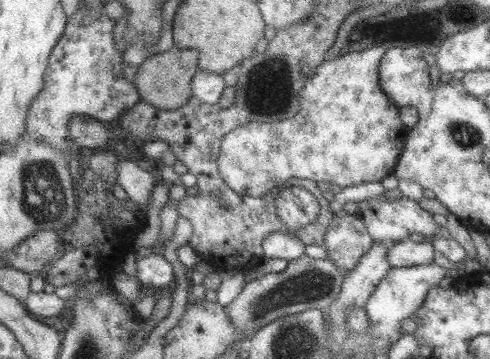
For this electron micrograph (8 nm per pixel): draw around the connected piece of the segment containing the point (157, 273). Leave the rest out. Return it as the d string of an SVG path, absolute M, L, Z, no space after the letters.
M151 253L148 257L135 259L134 263L136 278L142 285L159 288L173 286L173 268L161 253Z

